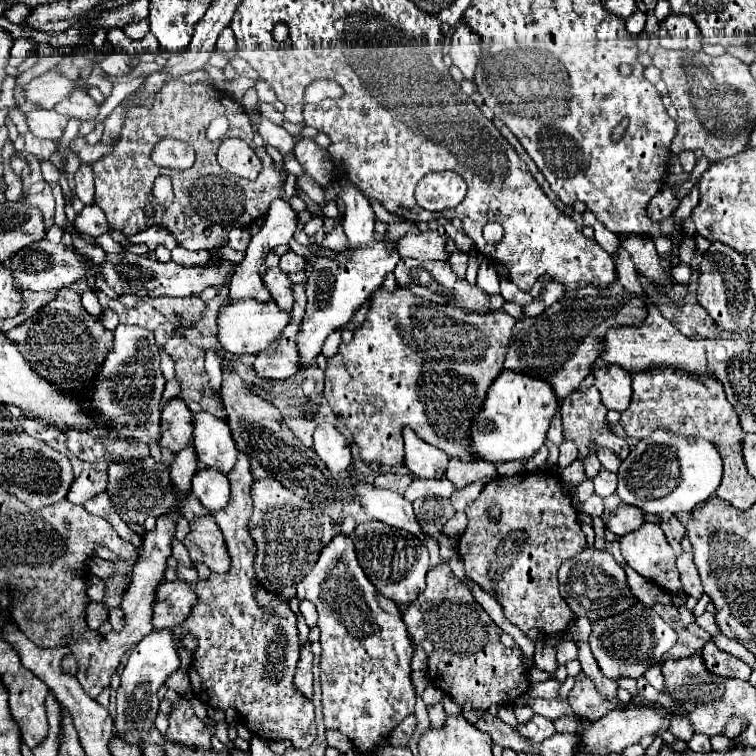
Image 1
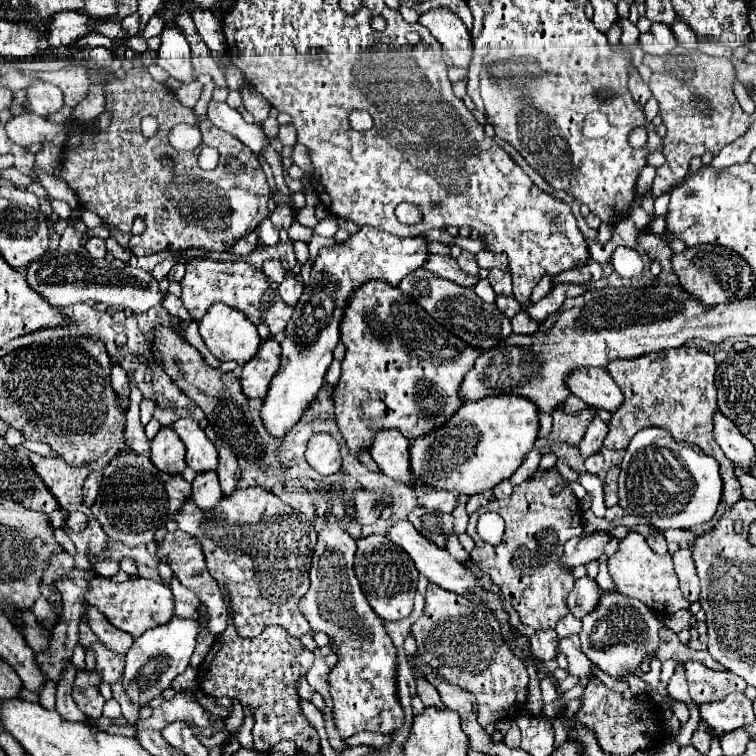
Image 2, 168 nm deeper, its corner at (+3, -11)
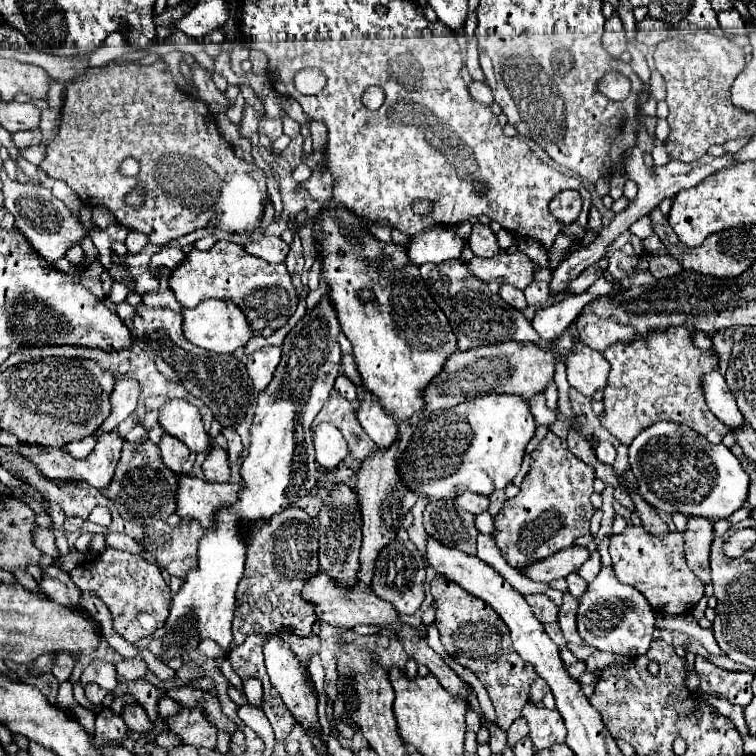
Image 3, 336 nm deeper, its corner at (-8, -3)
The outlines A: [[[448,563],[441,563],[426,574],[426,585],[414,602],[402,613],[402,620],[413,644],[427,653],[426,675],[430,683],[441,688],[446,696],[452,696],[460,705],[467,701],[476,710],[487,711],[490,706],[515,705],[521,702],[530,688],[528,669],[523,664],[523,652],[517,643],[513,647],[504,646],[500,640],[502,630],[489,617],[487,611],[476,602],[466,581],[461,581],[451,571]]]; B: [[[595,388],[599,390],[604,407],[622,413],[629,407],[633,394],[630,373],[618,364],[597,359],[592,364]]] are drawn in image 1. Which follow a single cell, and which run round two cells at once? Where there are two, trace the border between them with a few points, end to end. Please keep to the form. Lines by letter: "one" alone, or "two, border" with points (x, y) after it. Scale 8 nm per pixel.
A: one
B: one

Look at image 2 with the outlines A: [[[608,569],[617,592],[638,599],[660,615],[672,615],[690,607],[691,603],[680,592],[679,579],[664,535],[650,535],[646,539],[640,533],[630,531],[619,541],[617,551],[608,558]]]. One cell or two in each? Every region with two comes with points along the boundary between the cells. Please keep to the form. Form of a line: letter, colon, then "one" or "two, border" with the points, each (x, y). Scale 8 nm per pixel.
A: two, border (647, 539), (647, 544), (654, 551), (667, 553)

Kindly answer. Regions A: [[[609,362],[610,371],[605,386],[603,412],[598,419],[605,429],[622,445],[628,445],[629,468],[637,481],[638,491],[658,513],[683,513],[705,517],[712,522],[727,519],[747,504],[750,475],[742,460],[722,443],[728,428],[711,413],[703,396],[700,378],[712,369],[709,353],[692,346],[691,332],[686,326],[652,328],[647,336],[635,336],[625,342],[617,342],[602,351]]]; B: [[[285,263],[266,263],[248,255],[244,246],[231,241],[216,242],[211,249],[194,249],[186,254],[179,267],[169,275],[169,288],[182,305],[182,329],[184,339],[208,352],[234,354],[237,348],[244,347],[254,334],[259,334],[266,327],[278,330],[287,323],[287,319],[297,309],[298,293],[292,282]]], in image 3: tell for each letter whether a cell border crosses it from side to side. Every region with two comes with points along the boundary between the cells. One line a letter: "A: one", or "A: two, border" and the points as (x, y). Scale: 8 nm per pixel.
A: two, border (721, 443), (711, 442), (689, 426), (674, 421), (661, 420), (639, 432), (630, 445)
B: two, border (182, 308), (192, 307), (208, 298), (231, 301), (255, 333)

